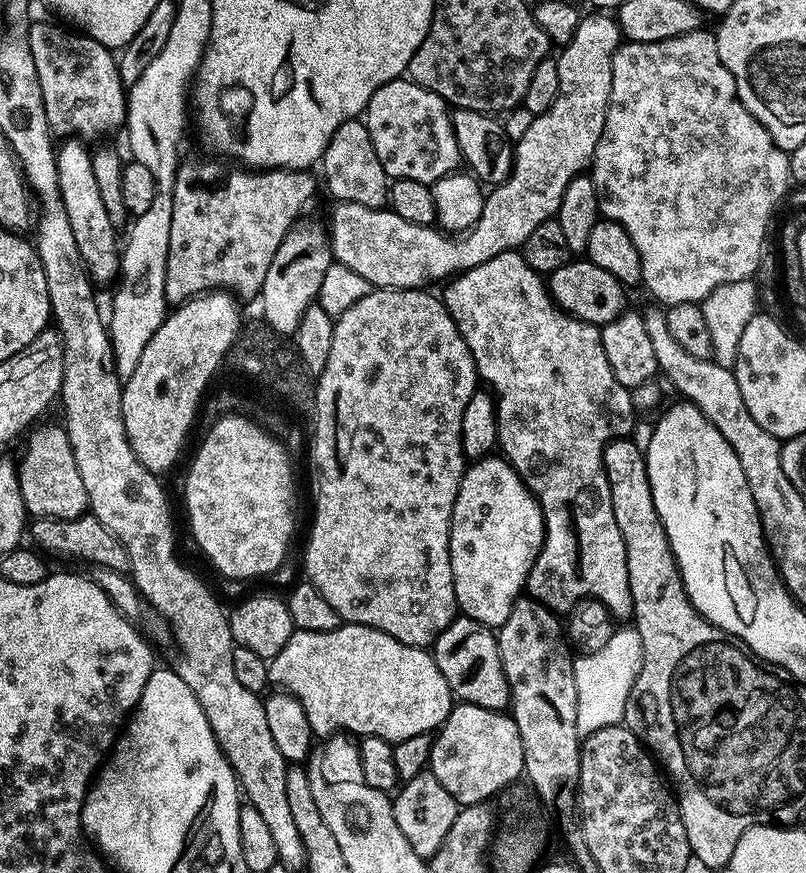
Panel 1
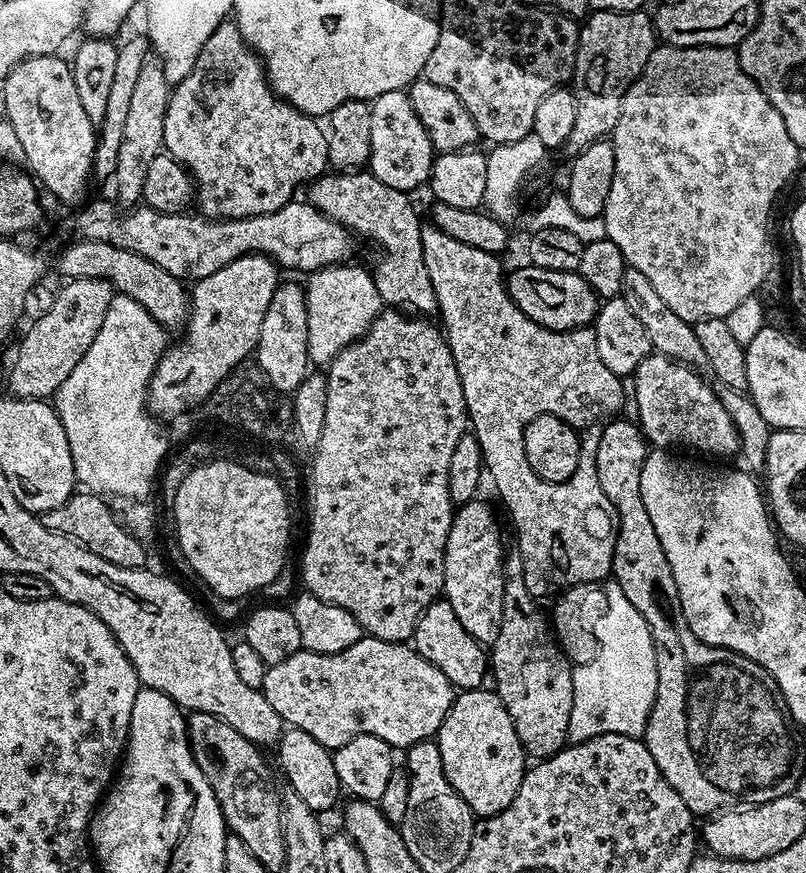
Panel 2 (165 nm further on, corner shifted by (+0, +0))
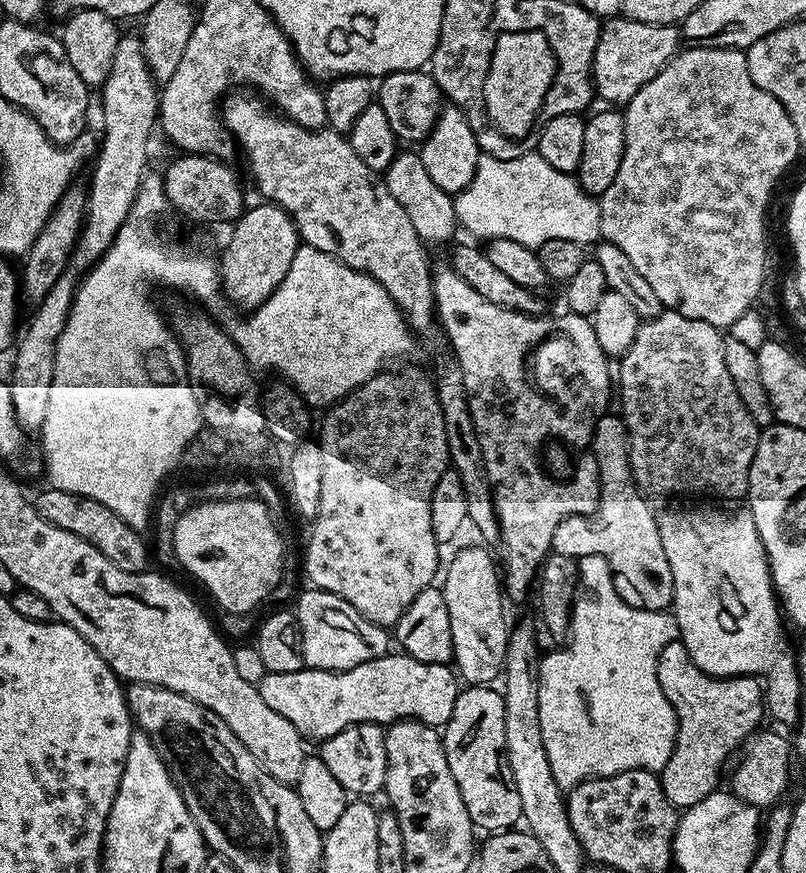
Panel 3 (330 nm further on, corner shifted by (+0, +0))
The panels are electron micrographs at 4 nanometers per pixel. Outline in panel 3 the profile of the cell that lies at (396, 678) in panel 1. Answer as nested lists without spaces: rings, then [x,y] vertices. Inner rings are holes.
[[[399,655],[379,656],[345,672],[305,667],[290,674],[265,672],[258,685],[262,702],[282,714],[308,742],[323,742],[355,724],[387,726],[398,720],[420,720],[439,729],[454,710],[457,673],[448,664],[427,664]]]

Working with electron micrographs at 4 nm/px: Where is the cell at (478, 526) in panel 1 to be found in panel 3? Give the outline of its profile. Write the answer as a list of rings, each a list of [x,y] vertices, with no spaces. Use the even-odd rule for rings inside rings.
[[[479,547],[462,549],[449,564],[447,561],[442,572],[442,591],[450,613],[450,634],[454,638],[452,660],[459,679],[468,686],[488,686],[495,676],[497,679],[501,675],[510,631],[509,621],[504,621],[505,597],[497,561],[496,564],[492,561],[487,547]]]

